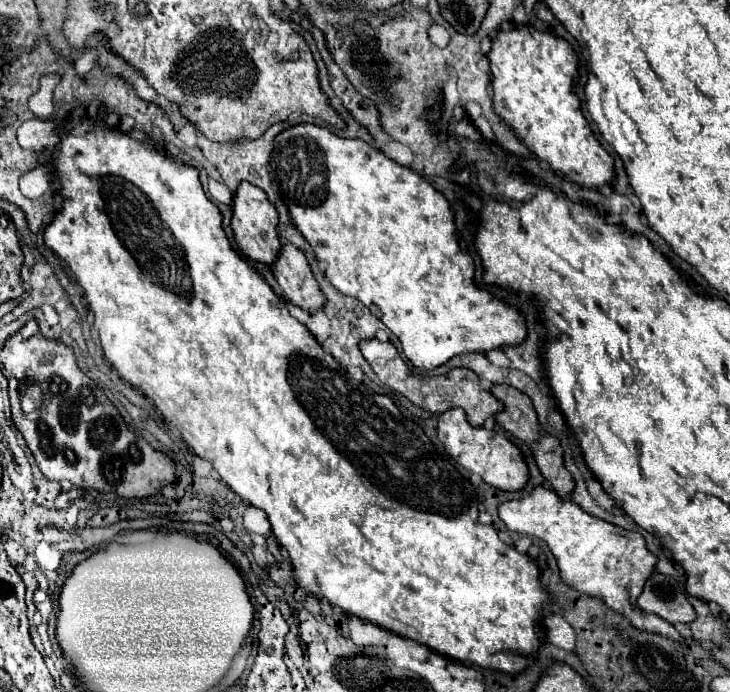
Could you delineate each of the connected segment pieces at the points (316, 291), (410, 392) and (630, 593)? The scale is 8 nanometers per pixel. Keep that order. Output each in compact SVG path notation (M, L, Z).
M282 246L280 256L274 264L274 276L290 304L310 314L324 308L326 296L322 294L306 256L296 246Z
M376 338L362 340L360 350L362 350L364 358L368 360L368 364L372 366L372 370L376 372L376 376L380 378L382 384L394 388L396 392L406 396L410 402L414 402L416 406L420 406L420 408L424 408L424 410L428 410L432 414L442 414L442 412L446 412L450 408L464 408L468 422L472 426L482 426L486 418L490 418L490 416L504 410L500 400L496 400L490 392L486 392L480 386L480 378L468 368L456 368L456 370L448 372L446 376L416 376L406 366L406 362L398 356L396 346L390 344L390 342L380 342Z
M536 486L534 492L526 498L500 504L498 516L510 530L544 540L556 556L560 576L568 586L576 588L580 594L604 598L612 610L624 614L632 626L640 630L654 634L658 632L672 640L682 640L672 624L656 614L640 610L636 604L636 598L640 596L648 578L654 574L654 566L658 562L658 558L646 548L642 534L600 520L584 512L578 504L562 500L554 490L544 486Z

